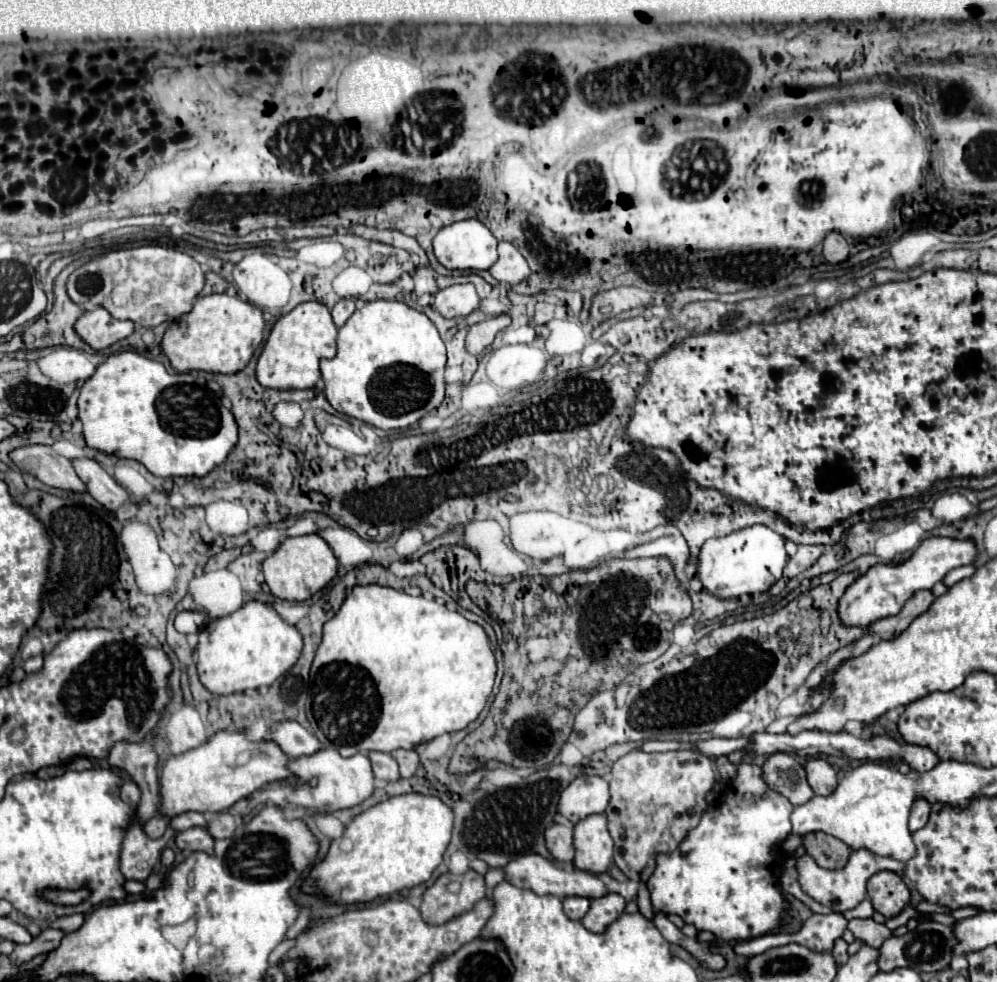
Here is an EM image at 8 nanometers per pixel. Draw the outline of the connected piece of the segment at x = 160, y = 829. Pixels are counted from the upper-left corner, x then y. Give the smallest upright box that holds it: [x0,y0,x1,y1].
[144,816,168,838]

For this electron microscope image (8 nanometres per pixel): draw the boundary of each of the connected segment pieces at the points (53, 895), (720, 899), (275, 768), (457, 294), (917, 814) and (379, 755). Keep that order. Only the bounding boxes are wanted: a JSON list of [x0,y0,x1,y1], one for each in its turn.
[[44,890,88,904],[646,764,794,942],[160,730,292,816],[434,284,480,318],[910,800,930,834],[368,752,400,782]]

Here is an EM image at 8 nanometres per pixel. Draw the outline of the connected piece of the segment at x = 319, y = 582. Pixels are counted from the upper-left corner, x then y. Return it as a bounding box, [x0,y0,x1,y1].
[262,534,338,602]

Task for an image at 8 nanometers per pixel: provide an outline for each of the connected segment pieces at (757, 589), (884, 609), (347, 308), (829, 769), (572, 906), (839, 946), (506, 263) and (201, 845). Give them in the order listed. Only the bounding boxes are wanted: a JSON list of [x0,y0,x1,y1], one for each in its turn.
[[696,524,788,600],[838,536,978,626],[332,300,354,328],[806,758,838,796],[562,896,590,920],[832,938,848,966],[488,242,530,286],[176,828,214,856]]

